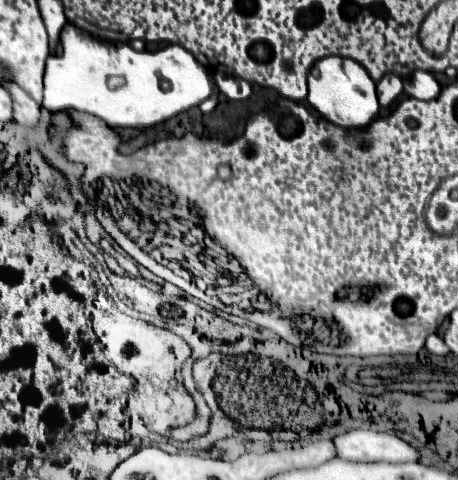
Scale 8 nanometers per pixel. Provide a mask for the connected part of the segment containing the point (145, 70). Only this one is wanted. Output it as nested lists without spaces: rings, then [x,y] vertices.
[[[66,24],[60,32],[62,42],[62,54],[50,56],[46,62],[46,74],[44,74],[44,102],[42,106],[58,112],[58,110],[82,110],[94,116],[100,116],[104,122],[108,122],[112,128],[148,128],[154,124],[160,124],[184,110],[190,110],[204,102],[212,90],[214,84],[206,72],[206,68],[196,62],[196,58],[182,46],[170,44],[166,48],[160,48],[156,52],[142,50],[136,52],[126,42],[104,42],[98,38],[92,38],[88,32]]]

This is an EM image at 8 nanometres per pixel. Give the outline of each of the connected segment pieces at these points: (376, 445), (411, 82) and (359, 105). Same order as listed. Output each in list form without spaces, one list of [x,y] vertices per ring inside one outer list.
[[[354,430],[334,436],[336,456],[350,462],[416,462],[418,452],[398,436]]]
[[[414,70],[410,76],[404,78],[404,92],[418,100],[432,100],[440,94],[440,84],[430,72]]]
[[[326,56],[312,66],[308,74],[308,102],[326,120],[344,128],[364,128],[378,116],[380,110],[376,84],[364,70],[364,66],[360,66],[352,58],[340,56]]]

